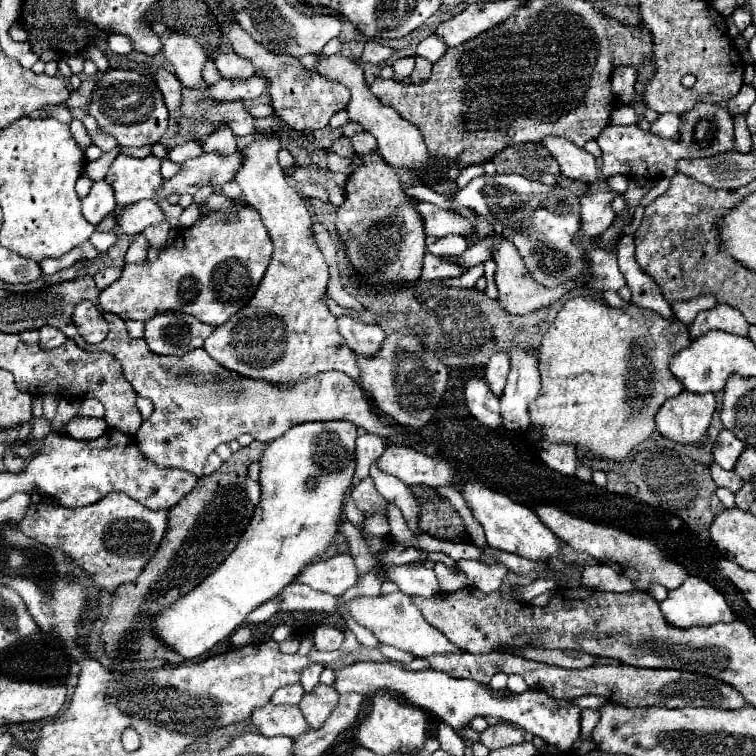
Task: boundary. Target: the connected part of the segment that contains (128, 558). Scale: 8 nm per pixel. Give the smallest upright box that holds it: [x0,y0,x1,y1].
[20,492,168,592]

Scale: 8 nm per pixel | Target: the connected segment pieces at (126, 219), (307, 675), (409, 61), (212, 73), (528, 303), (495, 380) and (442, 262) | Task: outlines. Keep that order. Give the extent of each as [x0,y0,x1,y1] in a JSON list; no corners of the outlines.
[[114,200,164,234],[300,664,324,692],[392,56,416,80],[202,60,222,86],[494,242,584,314],[484,352,510,396],[422,254,468,280]]

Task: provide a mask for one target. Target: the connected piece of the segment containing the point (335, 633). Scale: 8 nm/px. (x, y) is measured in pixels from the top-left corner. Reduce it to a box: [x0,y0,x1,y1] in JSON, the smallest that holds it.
[314,626,344,652]

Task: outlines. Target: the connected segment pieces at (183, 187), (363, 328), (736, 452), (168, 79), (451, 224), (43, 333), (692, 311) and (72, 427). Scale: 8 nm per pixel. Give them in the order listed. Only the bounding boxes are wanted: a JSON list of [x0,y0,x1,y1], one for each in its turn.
[[162,150,244,196],[336,316,386,356],[712,430,744,470],[156,70,182,112],[418,202,472,238],[38,328,66,350],[672,296,718,324],[62,416,106,440]]

